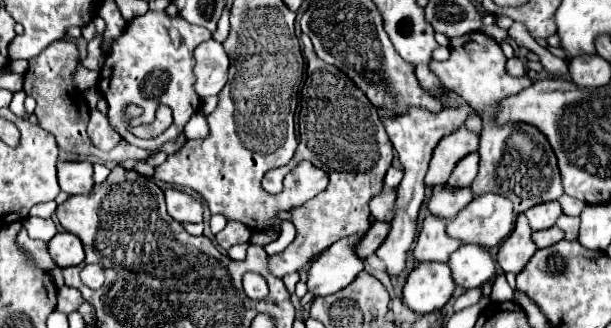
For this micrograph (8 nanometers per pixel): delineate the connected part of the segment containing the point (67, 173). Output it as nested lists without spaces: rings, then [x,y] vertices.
[[[57,162],[57,180],[67,194],[87,194],[93,188],[93,166],[89,162]]]

